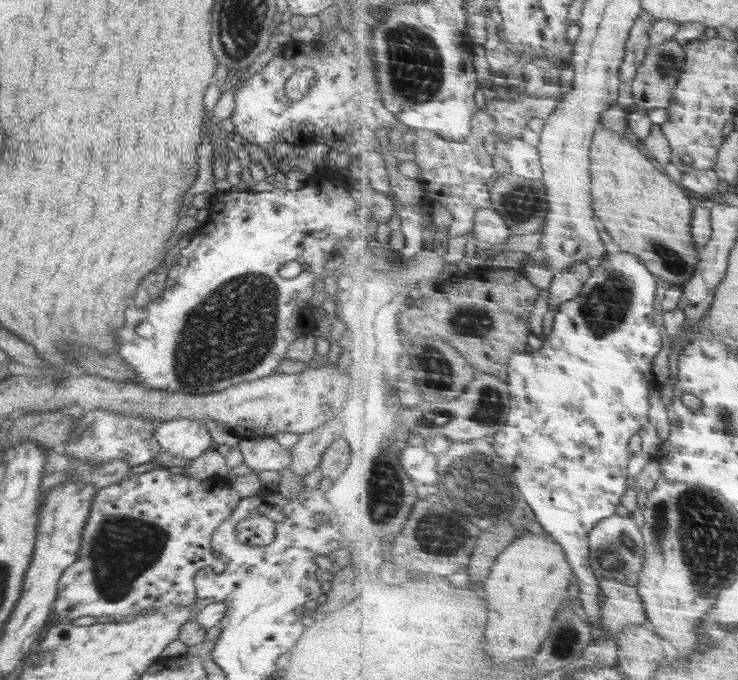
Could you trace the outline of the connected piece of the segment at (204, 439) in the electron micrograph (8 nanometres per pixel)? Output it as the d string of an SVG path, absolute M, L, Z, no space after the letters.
M182 418L164 421L157 425L154 437L162 450L186 458L196 458L214 444L203 422Z

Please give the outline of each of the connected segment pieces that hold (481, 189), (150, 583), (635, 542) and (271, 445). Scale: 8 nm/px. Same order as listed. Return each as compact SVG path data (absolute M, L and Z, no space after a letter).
M482 109L476 113L473 126L472 135L463 141L446 139L428 129L415 130L419 139L414 144L413 160L420 164L418 178L425 187L423 200L430 201L432 205L440 202L442 207L450 210L454 218L449 228L450 237L461 237L474 232L476 214L482 209L493 207L492 193L488 185L500 176L494 166L494 154L486 151L484 144L486 136L497 133L496 119L486 109Z
M156 468L143 474L130 473L128 476L124 476L120 482L102 487L94 496L94 502L90 506L90 516L88 516L88 520L84 524L78 559L68 566L60 576L60 582L57 584L59 594L53 602L52 611L56 616L59 616L61 621L70 622L75 618L80 618L80 616L92 616L92 618L97 619L102 616L113 616L121 619L126 618L128 615L141 613L144 609L155 609L166 605L192 605L195 602L194 576L196 576L196 572L210 566L216 574L220 574L226 568L226 564L214 556L212 546L210 546L211 538L214 530L219 528L222 522L228 520L233 514L240 500L241 497L230 481L222 477L212 476L206 478L206 480L196 480L192 476L174 474L168 469L162 468Z
M614 515L596 525L591 532L590 546L592 555L592 567L598 573L599 578L612 578L622 583L637 586L642 576L642 570L646 568L646 539L642 533L642 527L633 516Z
M256 436L240 439L236 444L244 462L254 472L264 470L286 470L291 463L290 452L275 437Z

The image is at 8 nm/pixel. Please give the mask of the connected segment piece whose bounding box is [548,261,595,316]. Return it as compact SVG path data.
M580 261L567 272L562 272L554 277L549 287L550 291L550 312L558 315L562 306L570 300L575 300L582 295L582 290L586 282L592 278L594 273L594 263L592 261Z

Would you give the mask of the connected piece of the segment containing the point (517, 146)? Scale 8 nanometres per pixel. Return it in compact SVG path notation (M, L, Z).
M500 138L496 142L496 149L509 162L512 173L530 179L544 178L544 167L538 147L521 138L512 138L510 141Z

